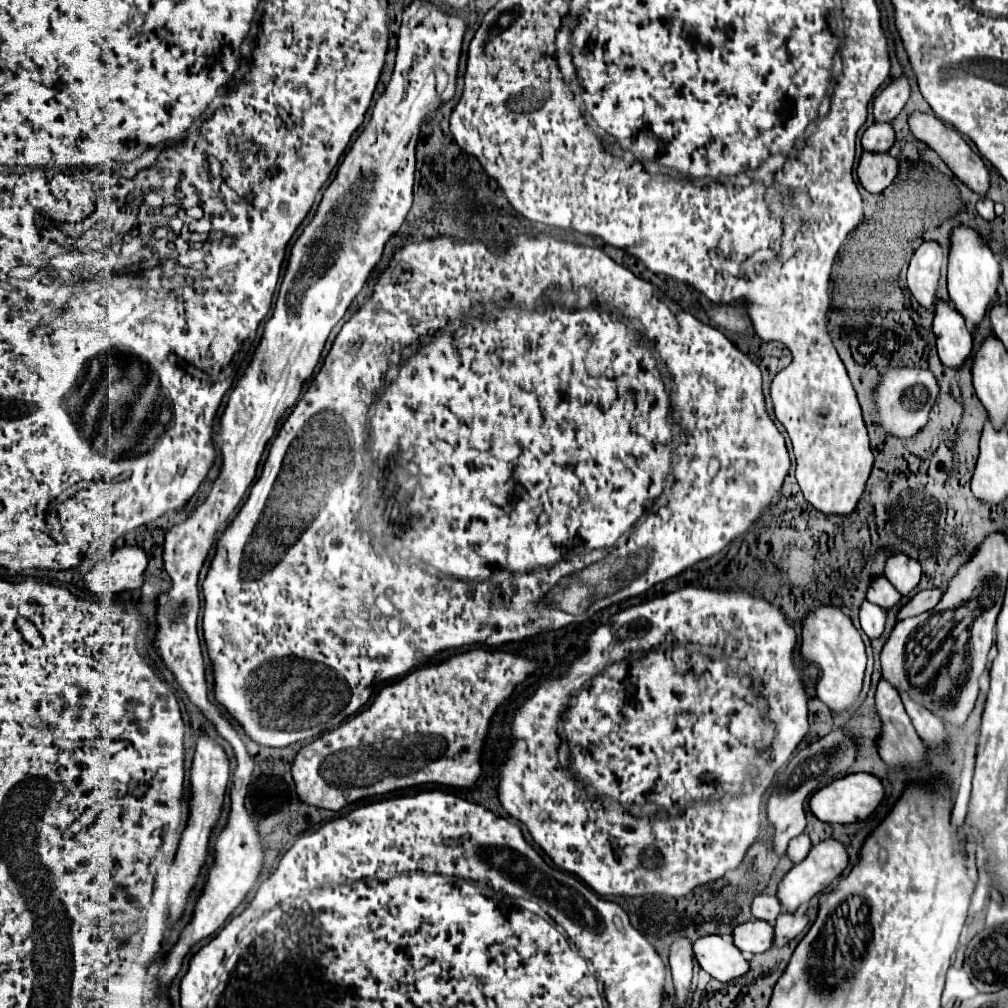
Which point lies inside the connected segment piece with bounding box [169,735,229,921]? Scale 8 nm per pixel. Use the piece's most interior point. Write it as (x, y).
(210, 771)

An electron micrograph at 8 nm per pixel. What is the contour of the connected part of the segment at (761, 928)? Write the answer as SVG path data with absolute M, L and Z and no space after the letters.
M751 919L733 929L733 943L747 953L765 953L773 947L773 927L761 919Z

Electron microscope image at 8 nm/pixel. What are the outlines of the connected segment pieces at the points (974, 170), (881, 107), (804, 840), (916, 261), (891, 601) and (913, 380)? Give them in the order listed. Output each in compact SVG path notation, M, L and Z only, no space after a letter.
M913 111L913 113L909 113L909 129L911 129L911 133L919 139L919 141L923 141L925 145L929 145L943 161L945 161L945 165L953 171L953 175L959 179L959 181L963 181L973 193L977 193L977 195L987 195L989 193L989 169L985 167L985 163L983 163L983 159L969 147L969 143L961 137L961 133L959 131L955 131L953 127L947 127L941 119L937 119L935 115L931 115L931 113L919 113L919 111Z
M905 77L889 83L873 101L873 115L877 123L891 123L909 99L909 81Z
M801 833L801 835L797 835L797 837L793 837L789 841L789 845L787 845L787 857L793 863L799 863L799 861L805 859L805 855L809 853L809 849L811 849L811 841L809 841L809 837L805 833Z
M935 241L923 243L911 257L907 285L921 307L929 309L937 299L937 281L943 263L943 249Z
M883 575L875 577L867 589L867 601L873 601L883 609L893 607L895 603L899 603L899 599L901 599L901 593Z
M891 368L883 375L883 381L879 383L875 405L879 411L881 425L887 433L897 437L913 437L919 429L925 427L927 415L939 397L939 385L931 371L922 368Z

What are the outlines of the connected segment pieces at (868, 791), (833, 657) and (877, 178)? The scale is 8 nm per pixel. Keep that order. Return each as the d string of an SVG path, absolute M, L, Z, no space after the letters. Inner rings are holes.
M851 773L815 791L809 799L811 813L825 823L855 823L869 817L883 799L883 785L869 773Z
M819 605L801 621L799 655L805 663L821 669L815 681L817 697L833 711L845 711L859 695L865 673L865 645L851 619L833 605Z
M863 153L857 177L863 189L869 193L881 193L897 175L897 159L891 153Z

